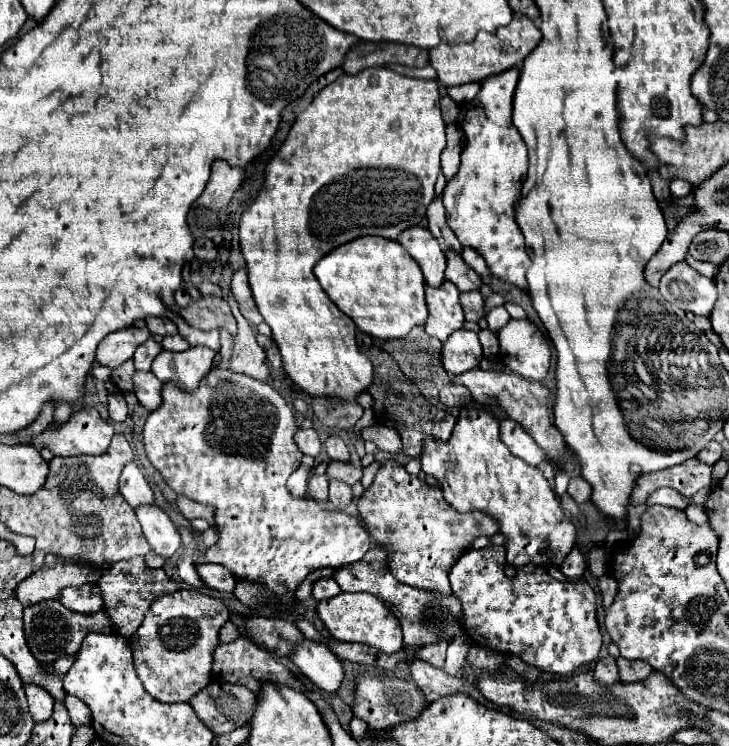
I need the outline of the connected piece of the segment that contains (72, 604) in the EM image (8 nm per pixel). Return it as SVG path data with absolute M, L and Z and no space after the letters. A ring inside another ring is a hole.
M85 584L81 588L65 588L61 590L59 602L79 614L95 614L103 608L103 598L97 584Z

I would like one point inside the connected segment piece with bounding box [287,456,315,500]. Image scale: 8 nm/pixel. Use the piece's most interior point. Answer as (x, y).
(296, 484)

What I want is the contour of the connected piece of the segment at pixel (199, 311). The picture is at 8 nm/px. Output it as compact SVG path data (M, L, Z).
M203 296L201 300L191 300L191 304L181 310L181 316L189 322L189 326L199 330L227 330L235 336L235 318L231 316L231 308L223 298Z

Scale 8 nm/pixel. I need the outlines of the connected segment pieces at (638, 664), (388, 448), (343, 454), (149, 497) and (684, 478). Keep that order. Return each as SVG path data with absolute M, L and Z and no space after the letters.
M617 658L617 668L619 668L621 682L639 682L653 672L653 668L647 662L625 660L625 658Z
M383 424L369 426L363 430L361 436L363 436L363 440L371 440L383 452L389 452L389 454L403 452L403 442L399 438L399 432L389 426L383 426Z
M337 436L327 438L327 442L325 442L325 450L327 450L327 454L329 454L331 460L349 462L349 450L347 450L347 446L345 446L345 442L343 442L341 438L337 438Z
M135 462L127 464L127 468L123 468L121 478L119 478L119 488L121 488L123 498L125 498L131 506L155 504L153 490L149 488L147 480L143 478L143 474L141 474L141 470L137 468Z
M691 458L679 466L643 474L639 476L639 480L635 480L635 488L631 492L631 506L643 504L649 498L649 494L653 494L661 486L669 486L683 494L685 498L691 498L699 490L709 488L713 484L711 470L713 468L709 464L701 462L699 458Z

